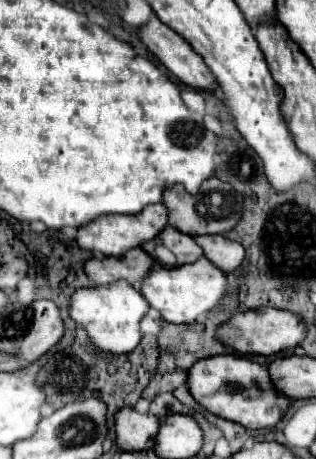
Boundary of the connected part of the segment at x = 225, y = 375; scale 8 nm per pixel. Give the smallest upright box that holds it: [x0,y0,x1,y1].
[186,354,290,430]

